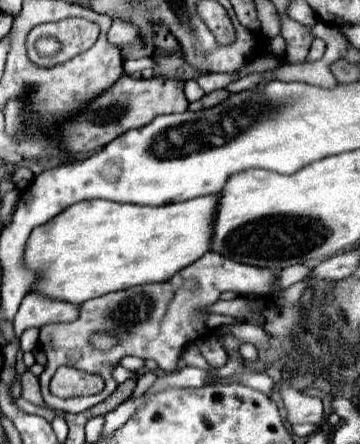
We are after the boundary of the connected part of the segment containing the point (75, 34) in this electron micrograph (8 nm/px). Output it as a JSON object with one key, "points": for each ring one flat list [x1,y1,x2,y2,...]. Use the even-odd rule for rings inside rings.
{"points":[[71,17,71,19,59,21,59,23,45,23,45,25,31,29,31,33,27,37,27,55,39,67,53,67,53,65,65,63,65,61,73,59,75,55,87,51,97,41,97,35,99,35,99,27,87,19],[43,35,53,35,63,45,63,49,53,59,41,59,33,47,33,43]]}

